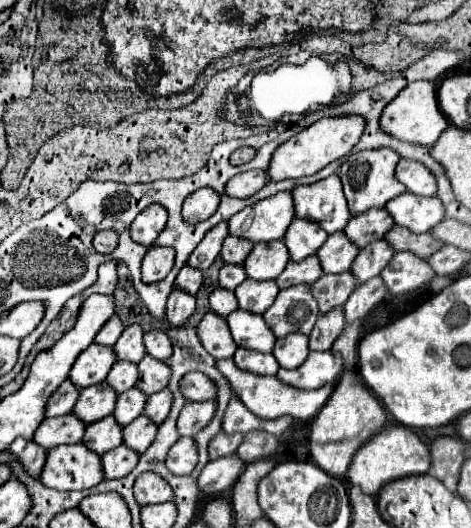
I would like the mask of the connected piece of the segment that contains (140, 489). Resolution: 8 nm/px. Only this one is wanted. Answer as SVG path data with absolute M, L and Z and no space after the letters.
M142 473L136 483L134 483L134 499L138 501L138 505L154 505L154 503L164 503L170 501L174 497L170 485L154 475L154 473Z

